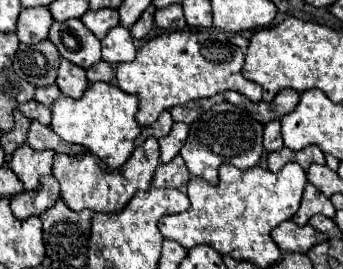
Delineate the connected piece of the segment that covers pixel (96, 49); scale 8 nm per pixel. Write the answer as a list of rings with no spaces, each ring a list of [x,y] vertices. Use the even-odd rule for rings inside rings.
[[[80,20],[54,22],[48,40],[58,48],[60,58],[84,70],[100,62],[100,40]]]

